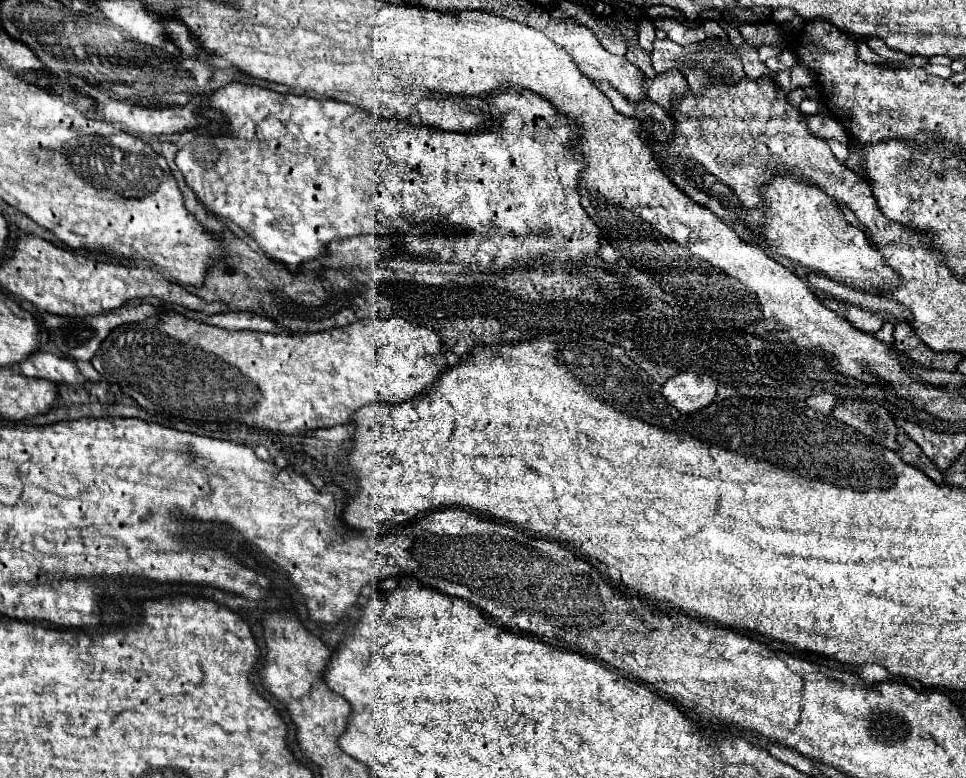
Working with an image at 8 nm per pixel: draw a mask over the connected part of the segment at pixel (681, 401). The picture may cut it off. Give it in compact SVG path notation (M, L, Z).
M684 371L668 379L662 387L662 393L668 397L668 403L686 415L708 407L716 397L716 385L716 379L709 375Z

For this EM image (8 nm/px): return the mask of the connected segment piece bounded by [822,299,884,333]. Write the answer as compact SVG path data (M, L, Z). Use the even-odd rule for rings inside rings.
M824 299L822 303L824 303L826 309L834 311L836 315L840 315L850 325L854 325L856 329L860 329L864 333L876 333L884 325L884 319L880 315L876 315L872 311L866 311L866 309L860 309L856 305L850 305L850 303L844 303L844 301L836 301L836 299Z

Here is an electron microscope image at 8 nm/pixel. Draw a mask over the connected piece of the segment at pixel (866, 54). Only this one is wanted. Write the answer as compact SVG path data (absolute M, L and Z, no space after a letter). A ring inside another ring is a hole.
M858 41L856 45L858 45L858 57L862 61L866 61L866 63L882 63L882 59L864 41Z

